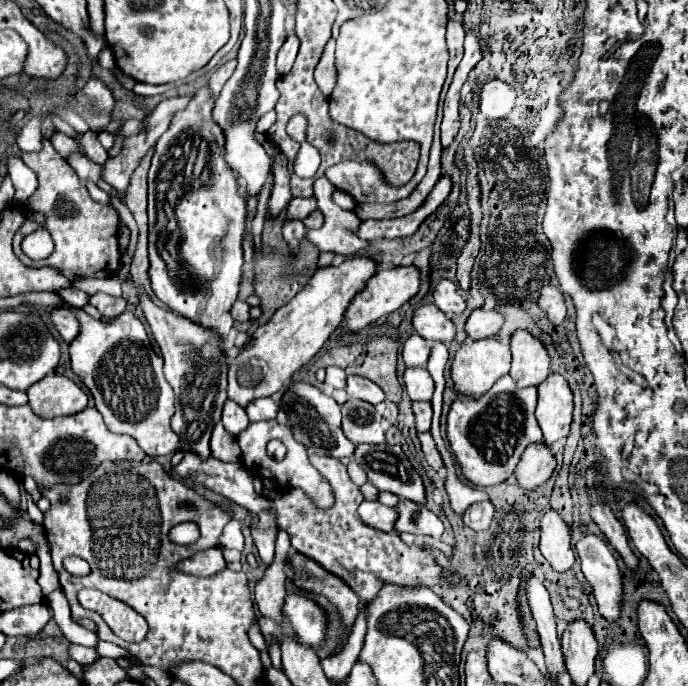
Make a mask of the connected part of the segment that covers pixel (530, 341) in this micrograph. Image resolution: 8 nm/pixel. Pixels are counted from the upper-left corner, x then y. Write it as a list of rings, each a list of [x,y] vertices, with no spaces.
[[[518,329],[512,335],[510,347],[512,347],[510,375],[512,379],[516,379],[516,387],[536,387],[550,375],[550,357],[546,353],[546,347],[528,331]]]

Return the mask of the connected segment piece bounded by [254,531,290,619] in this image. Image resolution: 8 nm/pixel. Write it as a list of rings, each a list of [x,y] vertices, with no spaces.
[[[278,531],[276,539],[276,559],[266,569],[264,577],[256,583],[254,601],[262,613],[262,617],[268,619],[280,619],[280,611],[284,611],[284,595],[286,595],[286,569],[284,559],[290,549],[290,539],[284,531]]]

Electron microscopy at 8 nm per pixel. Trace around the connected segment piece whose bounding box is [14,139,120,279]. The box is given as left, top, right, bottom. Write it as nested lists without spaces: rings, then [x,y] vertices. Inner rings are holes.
[[[42,139],[42,149],[34,153],[22,153],[22,161],[36,173],[38,189],[28,197],[26,207],[30,217],[14,235],[14,253],[28,267],[40,268],[44,265],[60,269],[68,279],[92,277],[96,273],[112,275],[120,265],[118,251],[118,213],[114,207],[106,207],[96,203],[84,183],[76,177],[76,171],[56,153],[50,139]],[[36,213],[46,215],[46,227],[54,239],[54,253],[42,261],[28,259],[22,251],[22,237],[32,233],[38,223],[34,221]]]

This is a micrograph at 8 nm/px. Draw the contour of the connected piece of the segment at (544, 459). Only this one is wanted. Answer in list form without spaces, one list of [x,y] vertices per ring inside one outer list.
[[[532,443],[520,457],[514,475],[522,489],[534,489],[550,479],[554,467],[556,459],[552,451],[544,443]]]

